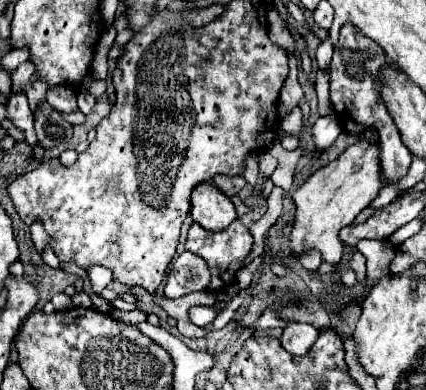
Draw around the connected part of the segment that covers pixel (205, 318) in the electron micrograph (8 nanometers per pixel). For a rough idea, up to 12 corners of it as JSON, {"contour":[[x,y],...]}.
{"contour":[[207,306],[189,308],[189,320],[205,326],[215,320],[215,310]]}

